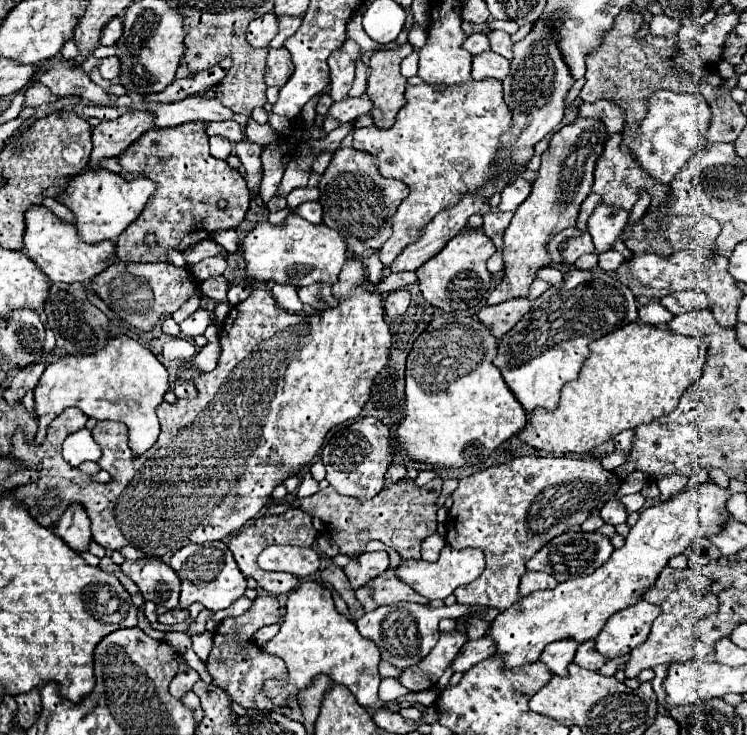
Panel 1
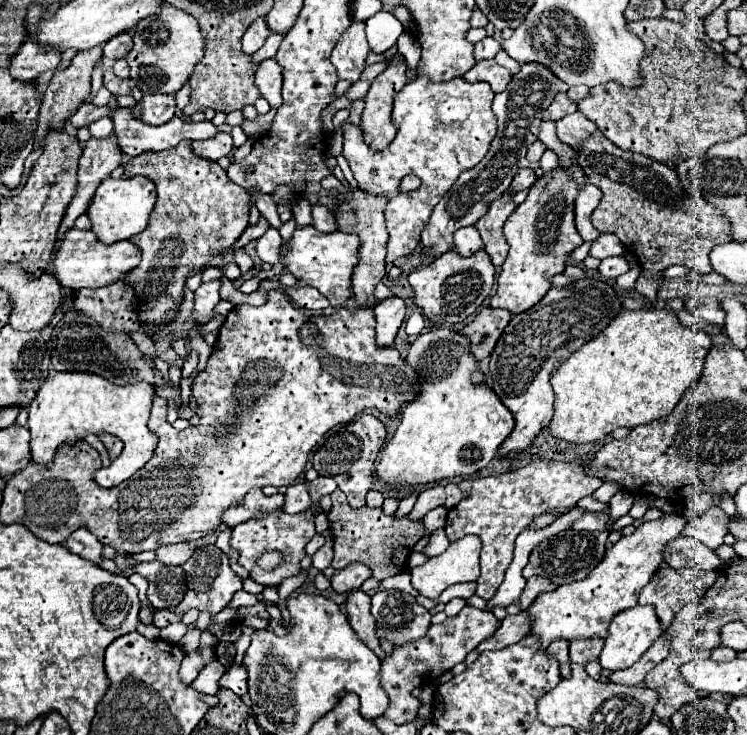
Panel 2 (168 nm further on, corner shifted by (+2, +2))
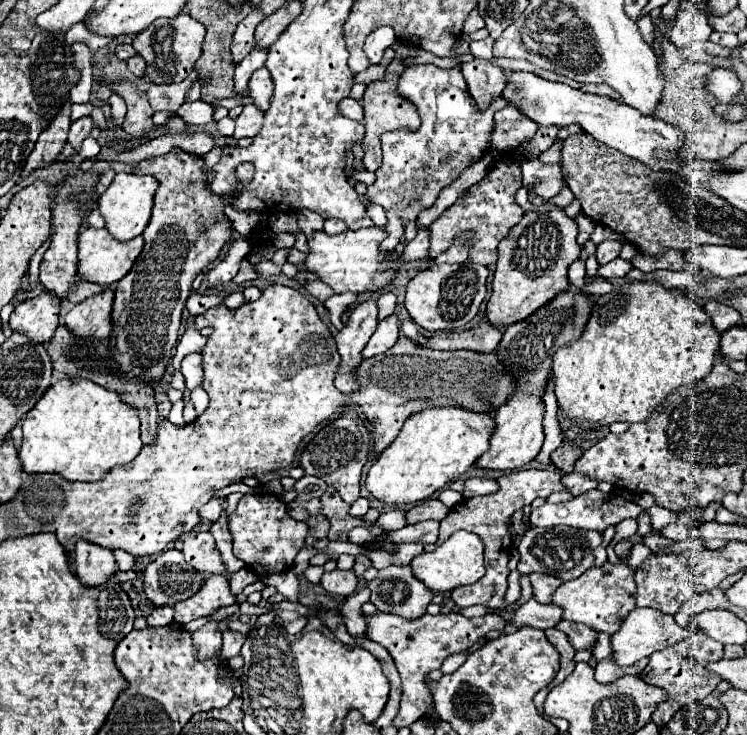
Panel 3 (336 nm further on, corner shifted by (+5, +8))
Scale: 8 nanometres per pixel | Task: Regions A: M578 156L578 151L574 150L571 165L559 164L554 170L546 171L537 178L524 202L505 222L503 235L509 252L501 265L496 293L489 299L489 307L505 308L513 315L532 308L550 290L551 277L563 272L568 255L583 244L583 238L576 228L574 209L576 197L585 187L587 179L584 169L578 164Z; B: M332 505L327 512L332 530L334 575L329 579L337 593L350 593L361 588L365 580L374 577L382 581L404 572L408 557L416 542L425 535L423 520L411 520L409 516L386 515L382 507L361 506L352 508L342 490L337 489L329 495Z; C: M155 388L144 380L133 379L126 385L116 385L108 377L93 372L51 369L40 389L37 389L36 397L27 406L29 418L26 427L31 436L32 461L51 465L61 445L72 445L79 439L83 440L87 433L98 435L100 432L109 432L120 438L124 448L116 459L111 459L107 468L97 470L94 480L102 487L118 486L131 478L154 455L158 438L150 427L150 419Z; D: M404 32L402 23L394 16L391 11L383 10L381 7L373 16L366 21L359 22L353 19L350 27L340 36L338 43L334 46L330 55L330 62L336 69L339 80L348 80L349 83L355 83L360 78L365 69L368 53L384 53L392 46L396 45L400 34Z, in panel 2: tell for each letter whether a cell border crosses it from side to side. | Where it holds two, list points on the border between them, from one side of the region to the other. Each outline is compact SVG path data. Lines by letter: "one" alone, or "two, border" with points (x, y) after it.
A: one
B: two, border (335, 570), (351, 561), (362, 561), (371, 569), (372, 575)
C: one
D: two, border (364, 21), (364, 34), (370, 50)

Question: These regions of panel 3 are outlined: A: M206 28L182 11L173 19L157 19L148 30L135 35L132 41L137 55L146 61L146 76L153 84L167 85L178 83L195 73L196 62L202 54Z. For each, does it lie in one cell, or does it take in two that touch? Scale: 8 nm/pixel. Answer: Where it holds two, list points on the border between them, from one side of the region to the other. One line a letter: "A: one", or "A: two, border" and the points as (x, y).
A: one

